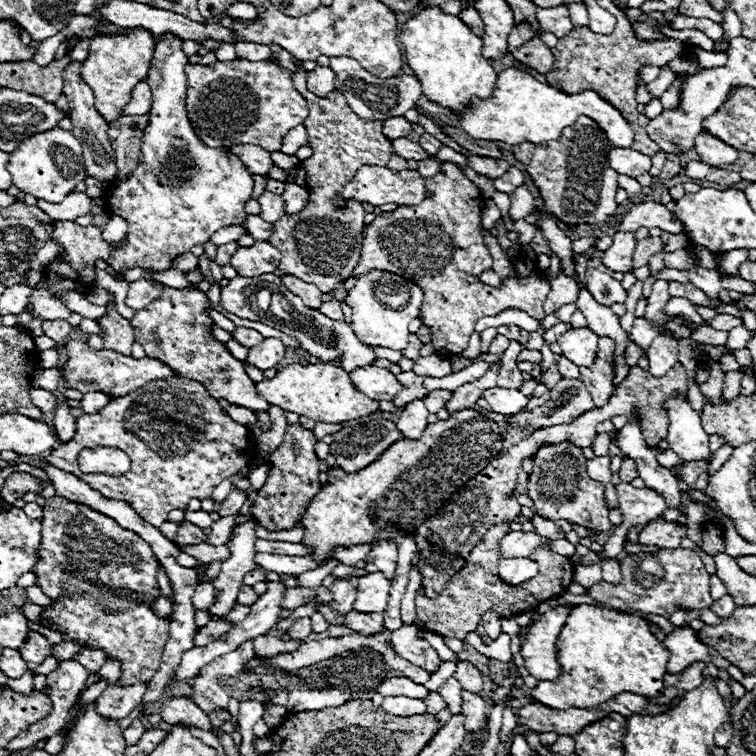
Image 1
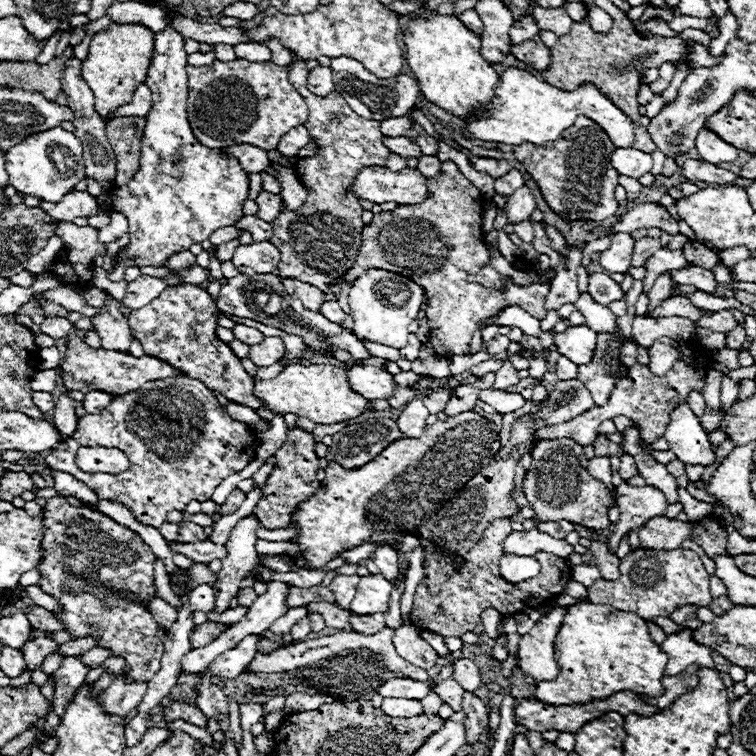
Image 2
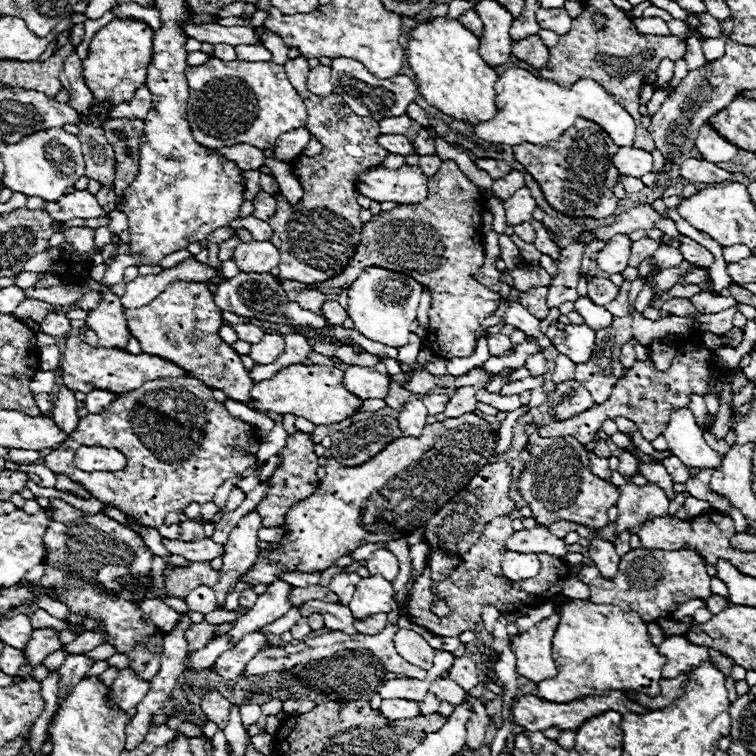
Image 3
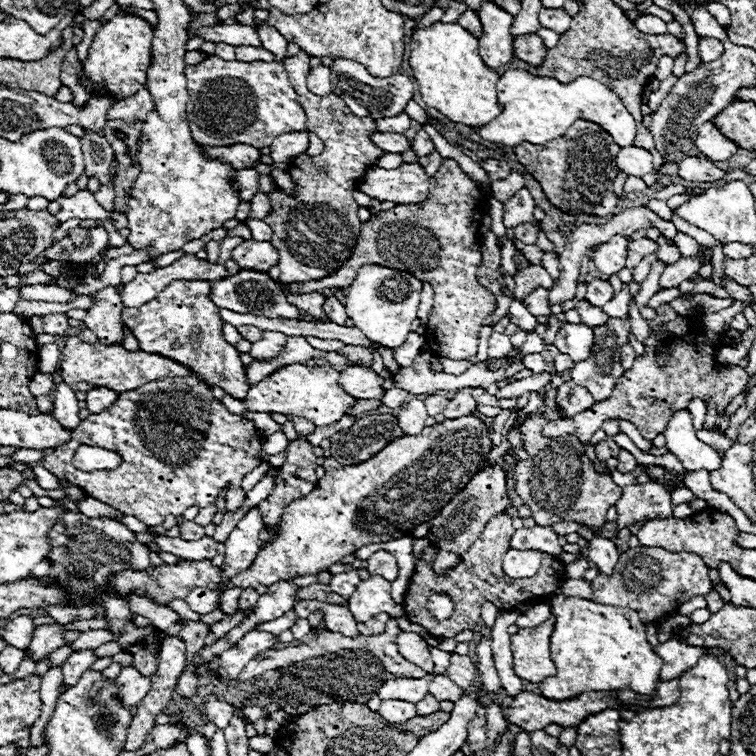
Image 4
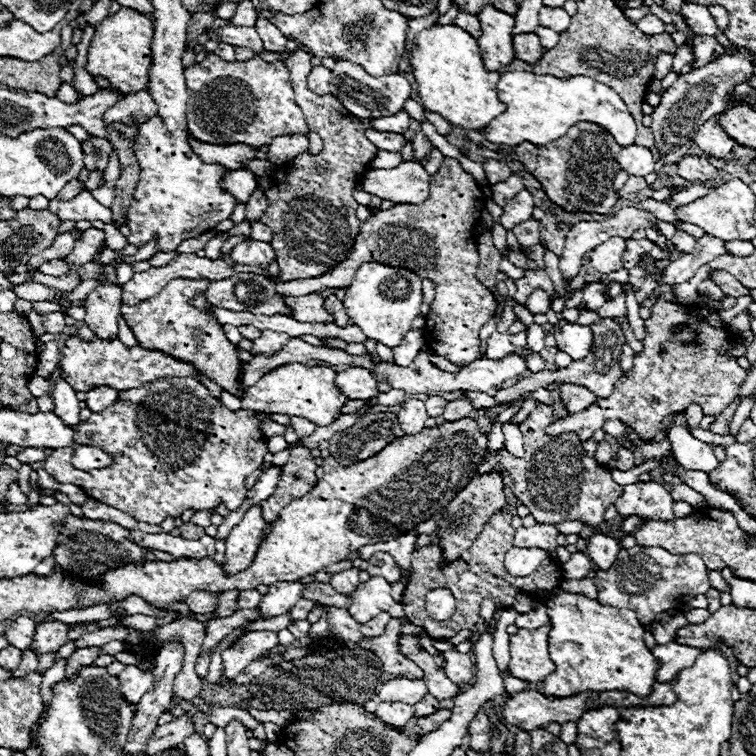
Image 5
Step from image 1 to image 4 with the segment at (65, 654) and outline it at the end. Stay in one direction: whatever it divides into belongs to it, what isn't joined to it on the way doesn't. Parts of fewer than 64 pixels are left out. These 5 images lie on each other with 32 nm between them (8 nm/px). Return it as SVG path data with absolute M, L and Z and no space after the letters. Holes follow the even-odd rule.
M88 630L88 632L82 632L82 634L70 644L70 648L72 648L74 652L78 652L78 650L94 650L94 648L110 642L112 638L114 638L114 636L112 636L108 630Z

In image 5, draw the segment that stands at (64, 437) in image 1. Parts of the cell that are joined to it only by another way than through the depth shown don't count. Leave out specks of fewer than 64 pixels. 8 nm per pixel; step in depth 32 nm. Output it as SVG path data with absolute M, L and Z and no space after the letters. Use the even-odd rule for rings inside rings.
M56 378L54 388L52 388L52 398L54 398L54 414L66 424L66 426L78 426L80 418L80 400L76 398L76 390L72 390L64 378Z

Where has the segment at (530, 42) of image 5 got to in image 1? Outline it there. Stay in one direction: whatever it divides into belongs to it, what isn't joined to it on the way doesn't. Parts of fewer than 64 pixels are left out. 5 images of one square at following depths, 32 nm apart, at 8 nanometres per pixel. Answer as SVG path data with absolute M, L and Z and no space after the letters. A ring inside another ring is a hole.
M534 36L530 42L526 42L526 46L520 46L518 50L512 52L514 58L530 68L534 68L540 74L548 74L554 68L554 56L552 50L538 38Z

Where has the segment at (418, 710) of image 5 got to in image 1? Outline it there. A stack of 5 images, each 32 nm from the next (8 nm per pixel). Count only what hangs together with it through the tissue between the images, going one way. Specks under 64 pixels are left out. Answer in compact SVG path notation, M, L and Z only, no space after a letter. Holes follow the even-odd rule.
M430 692L428 696L424 699L424 703L427 707L427 713L430 714L437 714L442 709L447 707L447 704L438 692Z

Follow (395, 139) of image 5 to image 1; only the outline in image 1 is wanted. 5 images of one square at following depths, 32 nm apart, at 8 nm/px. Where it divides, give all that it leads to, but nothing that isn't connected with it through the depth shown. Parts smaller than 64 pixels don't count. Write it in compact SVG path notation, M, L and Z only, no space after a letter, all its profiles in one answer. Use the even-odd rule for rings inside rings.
M400 138L398 142L392 142L394 146L394 152L406 160L426 160L426 158L436 158L436 156L430 156L426 154L416 142L410 142L408 138Z

